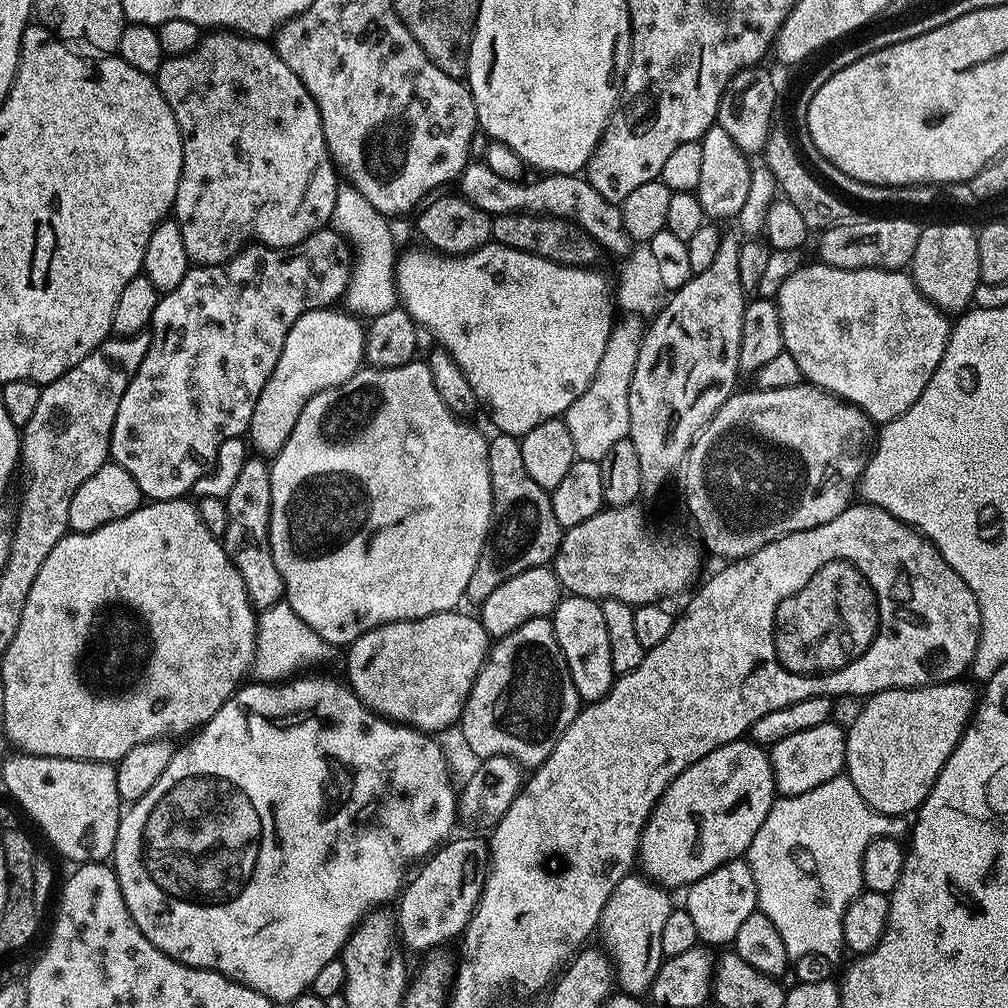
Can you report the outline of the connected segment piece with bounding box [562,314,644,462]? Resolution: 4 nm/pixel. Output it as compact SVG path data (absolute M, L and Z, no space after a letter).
M635 314L623 318L625 320L617 319L612 325L606 350L602 352L602 362L598 364L590 386L586 386L586 390L564 411L562 417L566 430L570 430L578 460L604 460L606 454L610 454L610 446L614 446L614 442L622 442L628 436L631 380L635 363L638 362L644 328L640 326L641 317Z

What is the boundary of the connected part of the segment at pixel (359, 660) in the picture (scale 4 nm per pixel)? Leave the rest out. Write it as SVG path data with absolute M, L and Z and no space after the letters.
M461 610L430 614L421 620L399 620L362 634L347 645L348 676L346 683L356 697L373 711L390 720L407 722L422 732L440 734L443 728L457 723L464 713L464 704L481 666L488 658L490 637L475 615L467 616Z

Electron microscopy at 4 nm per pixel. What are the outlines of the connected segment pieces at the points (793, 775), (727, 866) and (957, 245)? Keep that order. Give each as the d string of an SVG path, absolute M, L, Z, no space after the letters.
M829 722L810 730L798 730L798 734L790 734L790 738L782 738L771 745L772 773L776 778L777 793L780 796L806 794L806 790L814 790L814 786L822 786L841 775L845 771L847 741L845 729L839 728L836 722Z
M744 858L731 860L710 870L710 874L687 885L687 892L688 897L682 900L682 906L694 921L700 944L704 946L731 945L735 941L738 929L742 927L742 922L746 922L746 918L750 918L750 914L758 908L754 874L750 870L747 859Z
M932 224L929 228L921 227L910 275L920 292L937 308L959 313L972 304L974 290L982 282L978 266L977 235L977 229L972 229L968 224Z

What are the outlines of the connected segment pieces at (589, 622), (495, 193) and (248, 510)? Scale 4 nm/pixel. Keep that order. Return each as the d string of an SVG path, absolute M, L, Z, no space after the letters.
M565 595L550 617L558 646L568 663L568 672L581 701L601 700L612 688L614 673L610 658L610 634L602 618L599 600L585 596Z
M469 162L458 177L459 195L469 200L478 210L489 216L501 216L511 212L530 212L533 216L553 216L556 220L565 220L576 226L601 249L613 252L617 258L623 258L633 250L632 235L626 230L624 215L620 204L615 200L602 198L592 183L580 174L544 174L540 180L511 180L494 174L483 162Z
M249 455L248 461L242 466L242 471L234 481L234 487L230 489L230 494L226 497L228 506L228 525L222 537L224 549L228 552L228 557L234 562L234 566L240 574L242 580L246 582L248 596L251 597L253 605L257 609L269 608L271 604L276 604L284 596L284 583L282 574L278 574L278 566L274 566L274 554L270 550L270 510L272 509L272 499L270 498L270 478L272 470L269 461L263 455Z

